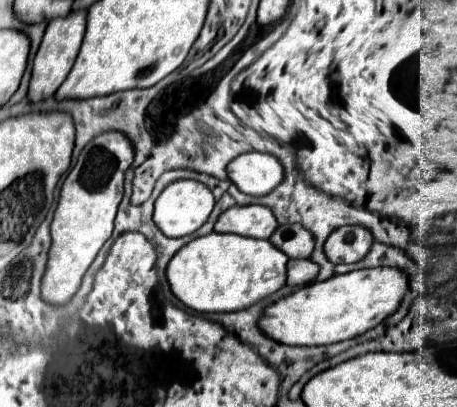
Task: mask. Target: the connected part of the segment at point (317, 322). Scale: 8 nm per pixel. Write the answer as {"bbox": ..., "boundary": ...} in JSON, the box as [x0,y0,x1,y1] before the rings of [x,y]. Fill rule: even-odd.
{"bbox":[259,267,409,345],"boundary":[[[371,267],[327,281],[315,281],[295,293],[269,305],[259,321],[259,327],[271,339],[287,345],[331,345],[337,341],[353,339],[377,327],[391,317],[403,297],[409,293],[409,275],[399,267]]]}

